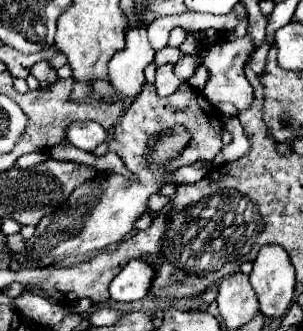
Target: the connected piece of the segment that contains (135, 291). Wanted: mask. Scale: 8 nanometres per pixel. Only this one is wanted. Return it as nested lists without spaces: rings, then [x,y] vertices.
[[[130,261],[110,283],[110,299],[114,301],[138,301],[148,293],[148,285],[152,283],[152,277],[156,273],[152,273],[152,265],[144,263],[144,261]]]

